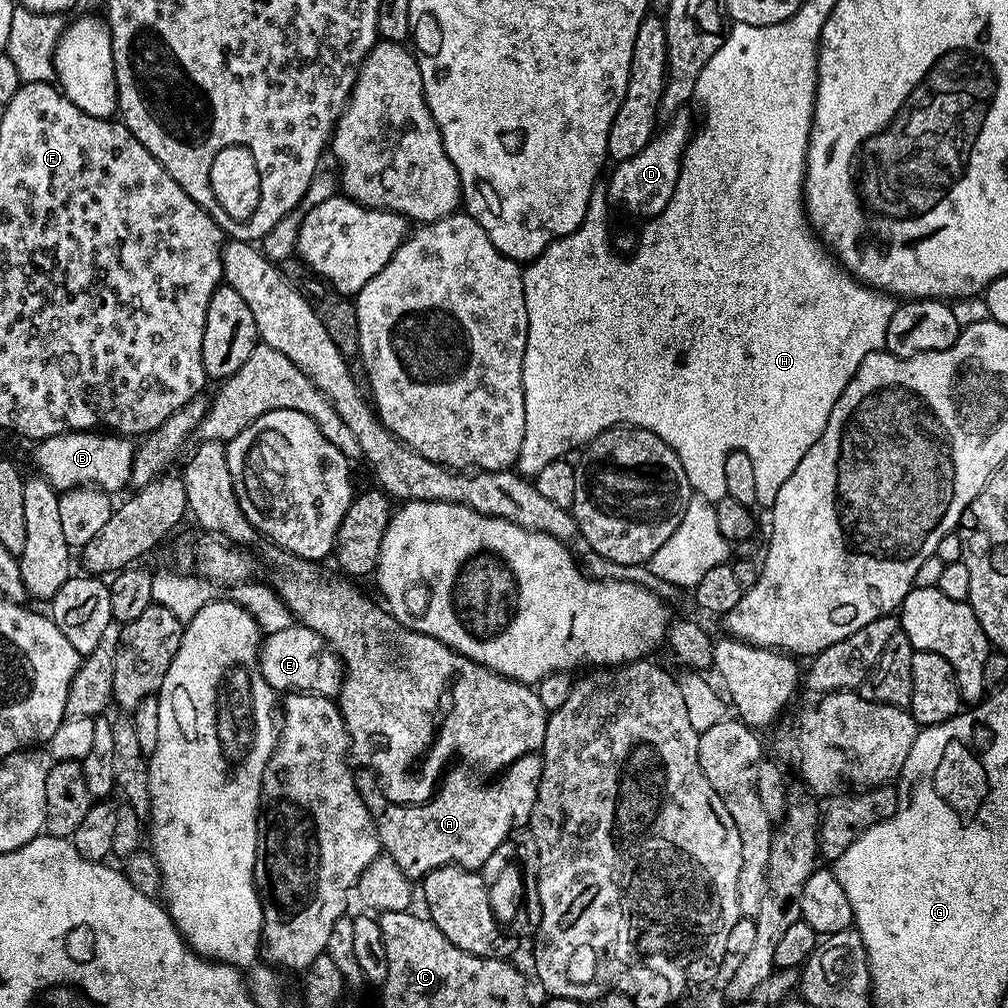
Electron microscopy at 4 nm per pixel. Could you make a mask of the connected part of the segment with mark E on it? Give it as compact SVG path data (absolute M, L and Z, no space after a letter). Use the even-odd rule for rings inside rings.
M294 622L290 626L286 626L286 630L267 633L261 639L260 673L262 678L266 678L266 682L272 687L272 691L277 694L314 692L317 696L336 698L340 695L340 683L344 680L344 665L340 663L339 656L322 634L310 630L305 624Z

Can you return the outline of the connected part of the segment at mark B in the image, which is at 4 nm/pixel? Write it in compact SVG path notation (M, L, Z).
M100 430L90 432L63 432L39 441L36 448L36 468L57 490L95 486L109 494L119 488L128 488L132 479L134 444L119 434L105 434Z

